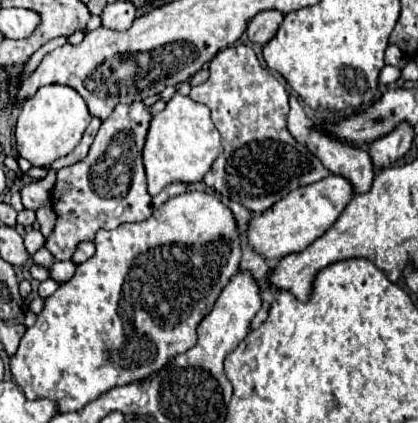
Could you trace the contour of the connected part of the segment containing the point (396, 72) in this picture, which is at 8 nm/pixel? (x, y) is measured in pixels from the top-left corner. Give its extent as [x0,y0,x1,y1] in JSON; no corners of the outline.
[380,65,400,85]

